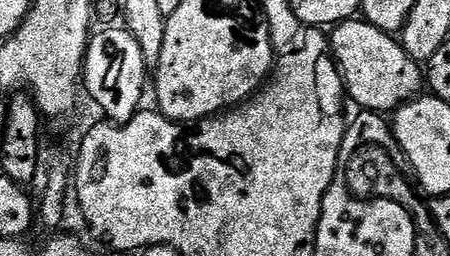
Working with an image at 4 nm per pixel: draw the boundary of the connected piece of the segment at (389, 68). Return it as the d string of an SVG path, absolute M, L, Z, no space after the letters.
M351 21L337 24L329 36L329 41L334 61L342 72L345 90L348 92L349 98L351 95L362 106L359 108L370 113L393 113L402 104L410 102L419 94L418 86L421 83L423 86L424 83L423 68L415 63L412 57L408 57L408 53L395 36L376 29L372 24L365 21Z

